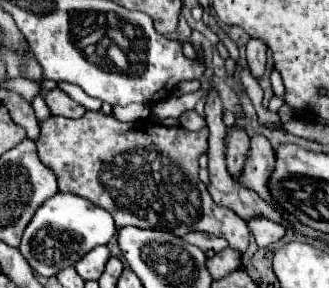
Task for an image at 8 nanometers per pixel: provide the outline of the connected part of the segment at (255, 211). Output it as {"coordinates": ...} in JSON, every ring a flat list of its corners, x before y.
{"coordinates":[[209,89,209,95,207,95,207,103,205,103,205,119,207,119,207,127,209,127,209,151,207,151,207,157,209,157,209,177,211,177,211,183,209,183,209,193,213,197,213,201,217,205,223,205,223,207,229,207,233,209,241,219,249,221,253,217,265,217,265,219,271,219,279,225,283,225,285,229,297,233,297,229,285,221,281,217,281,211,275,207,275,205,269,205,265,199,261,199,255,191,251,189,245,189,243,185,237,185,237,181,229,175,227,167,225,167,225,145,223,145,223,137,225,137,225,123,221,119,223,115,223,105,221,105,221,97,217,93,217,89]]}

